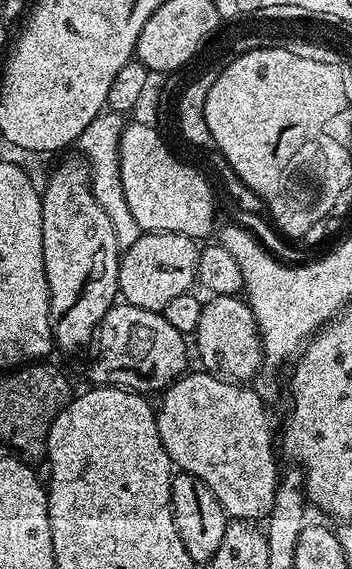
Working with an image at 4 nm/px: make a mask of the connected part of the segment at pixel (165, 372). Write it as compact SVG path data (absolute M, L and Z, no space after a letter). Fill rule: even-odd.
M127 304L114 305L108 309L96 332L96 355L93 356L92 367L88 370L89 383L98 386L121 386L123 390L134 390L145 396L151 395L151 390L163 391L189 369L190 346L184 342L187 342L185 335L180 334L178 328L174 328L174 324L164 318L163 313Z

